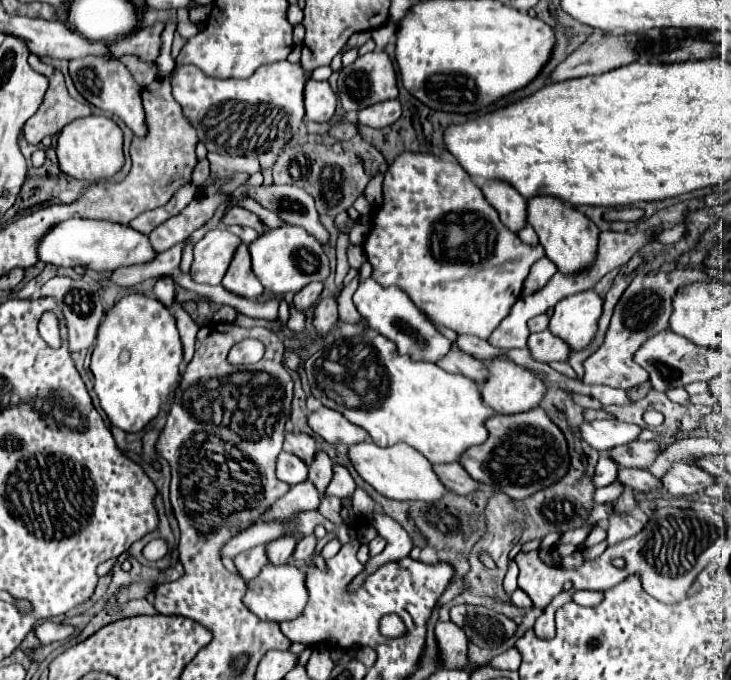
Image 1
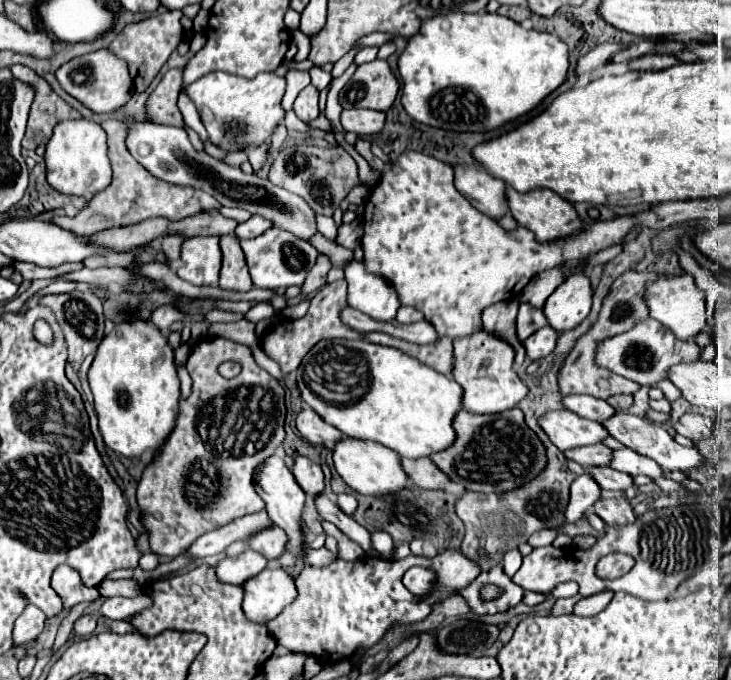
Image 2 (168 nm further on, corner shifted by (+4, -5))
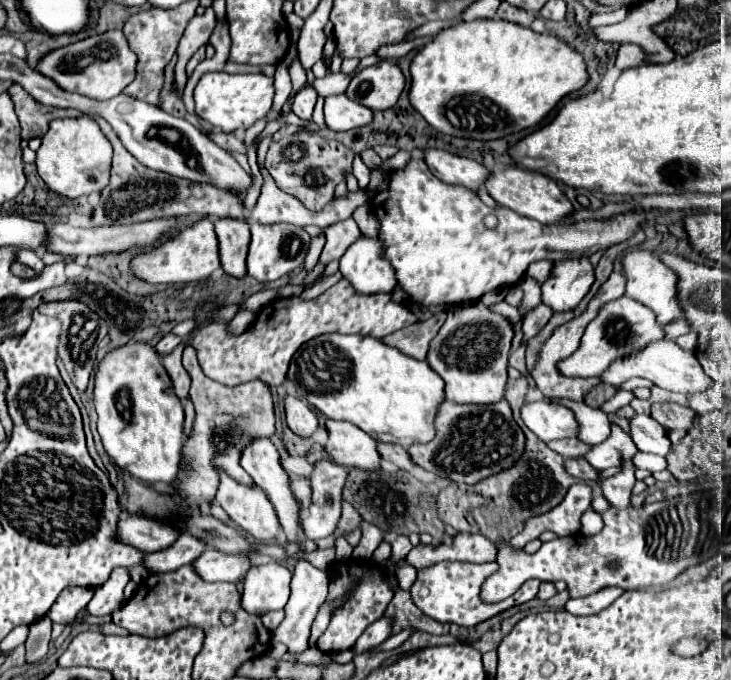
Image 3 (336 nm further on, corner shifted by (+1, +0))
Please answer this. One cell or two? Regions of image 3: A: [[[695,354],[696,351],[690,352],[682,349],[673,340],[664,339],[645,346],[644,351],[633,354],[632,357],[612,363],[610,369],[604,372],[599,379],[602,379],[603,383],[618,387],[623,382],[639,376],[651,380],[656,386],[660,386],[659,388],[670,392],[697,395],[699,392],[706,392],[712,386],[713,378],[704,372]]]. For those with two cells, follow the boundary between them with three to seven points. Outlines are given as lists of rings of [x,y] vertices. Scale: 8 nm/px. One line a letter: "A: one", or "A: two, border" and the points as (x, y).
A: one

